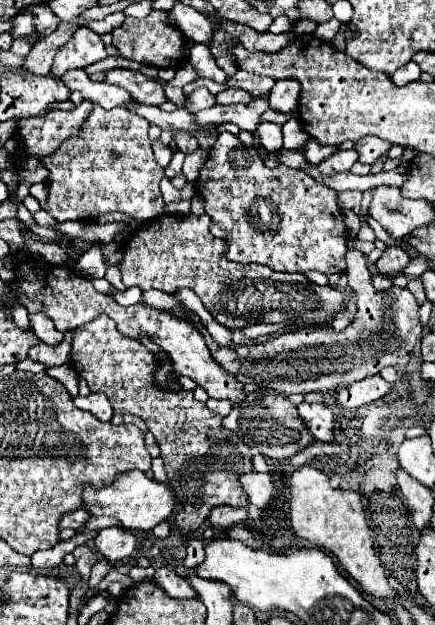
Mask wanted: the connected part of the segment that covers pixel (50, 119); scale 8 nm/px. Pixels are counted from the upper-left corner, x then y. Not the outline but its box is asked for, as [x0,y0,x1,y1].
[17,99,93,159]

